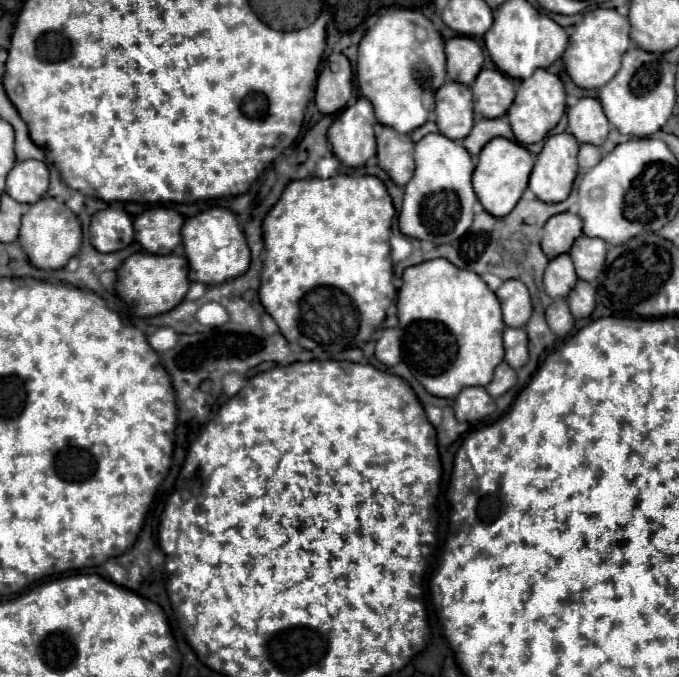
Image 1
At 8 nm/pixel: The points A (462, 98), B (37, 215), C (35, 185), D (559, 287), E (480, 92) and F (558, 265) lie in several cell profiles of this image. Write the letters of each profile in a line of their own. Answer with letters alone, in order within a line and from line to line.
A
B
C
D F
E

